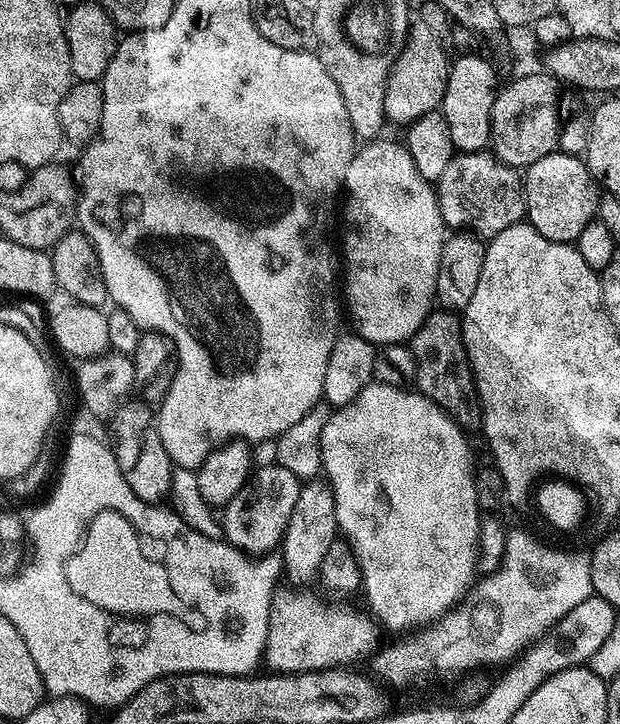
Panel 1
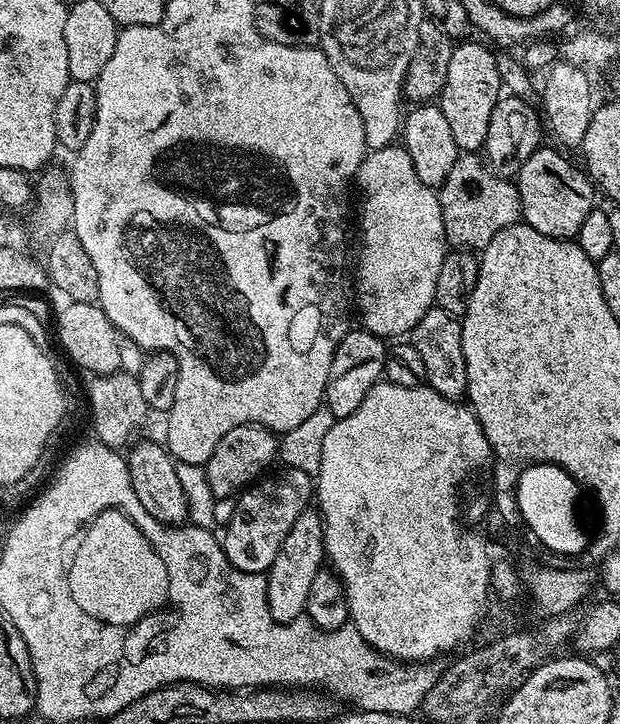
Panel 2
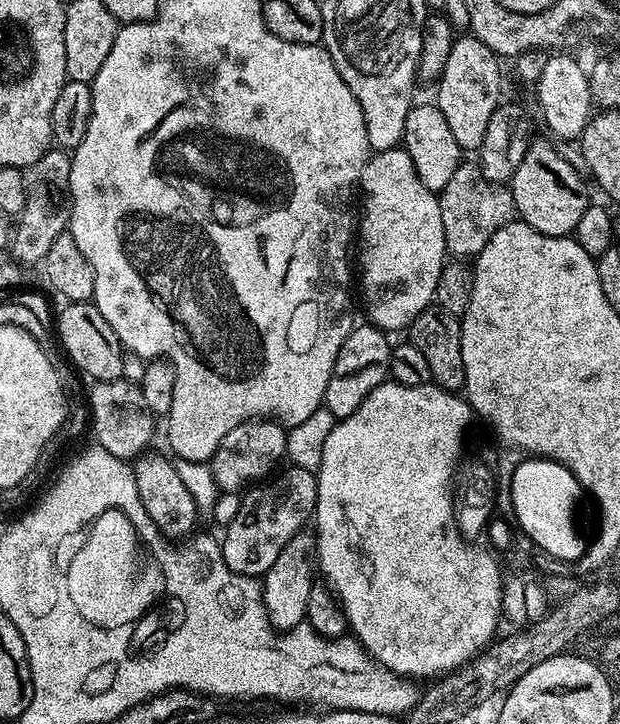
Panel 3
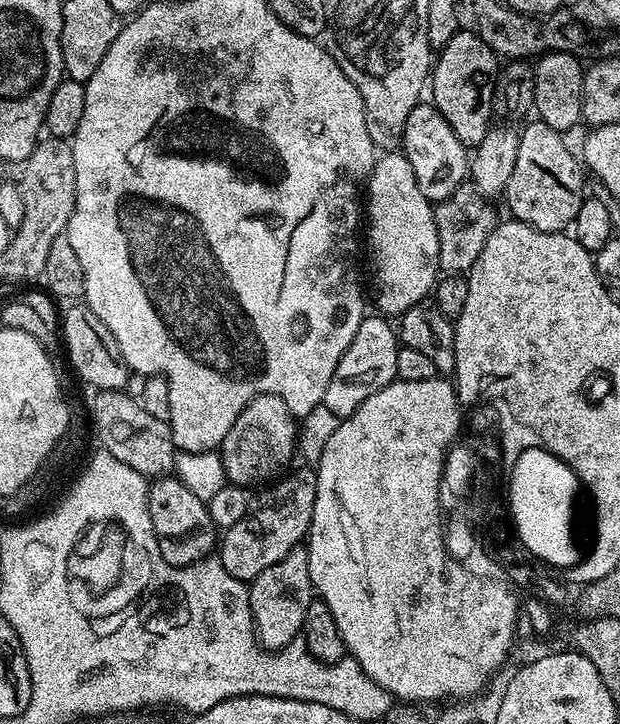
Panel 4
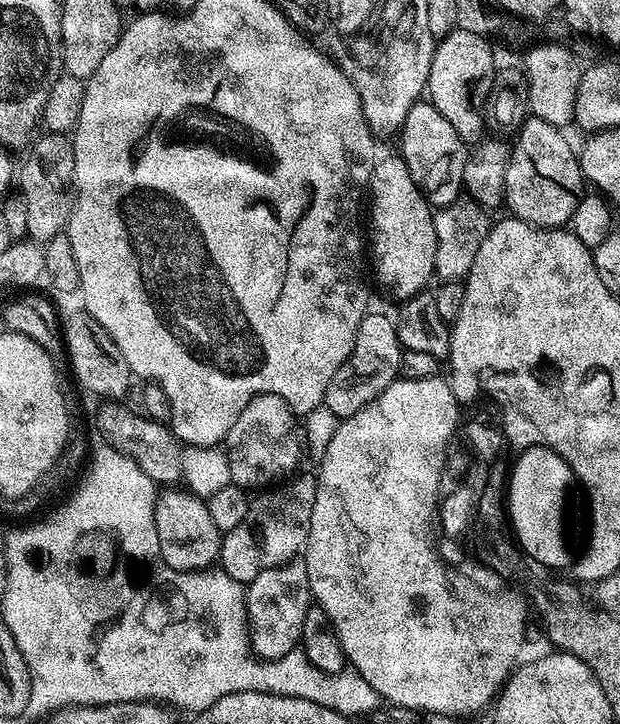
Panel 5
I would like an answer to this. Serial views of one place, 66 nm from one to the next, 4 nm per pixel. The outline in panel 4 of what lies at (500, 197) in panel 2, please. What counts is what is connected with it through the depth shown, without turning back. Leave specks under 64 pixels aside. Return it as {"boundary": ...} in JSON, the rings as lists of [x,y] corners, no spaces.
{"boundary":[[[465,182],[450,194],[450,198],[439,201],[435,205],[436,225],[438,226],[438,262],[440,272],[449,276],[467,274],[474,266],[478,254],[482,254],[482,246],[486,246],[486,238],[496,229],[498,217],[492,209],[493,201],[483,196],[475,184]]]}

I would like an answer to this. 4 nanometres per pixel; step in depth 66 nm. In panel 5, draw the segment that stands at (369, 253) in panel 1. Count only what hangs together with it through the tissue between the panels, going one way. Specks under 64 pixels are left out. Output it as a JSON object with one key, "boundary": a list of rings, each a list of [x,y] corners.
{"boundary":[[[393,154],[377,159],[376,169],[372,171],[370,185],[370,200],[372,196],[372,240],[370,236],[370,260],[376,263],[376,276],[384,288],[389,288],[399,298],[416,296],[429,287],[428,279],[433,279],[436,267],[434,266],[434,222],[433,209],[428,199],[418,190],[414,178],[410,178],[410,170],[406,162],[399,155]]]}

